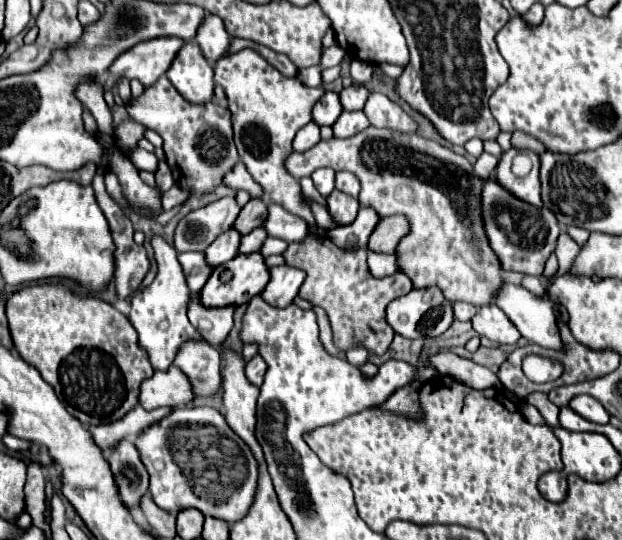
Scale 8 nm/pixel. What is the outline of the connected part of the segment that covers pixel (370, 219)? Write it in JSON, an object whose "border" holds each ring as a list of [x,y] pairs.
{"border":[[[362,206],[356,220],[348,226],[338,226],[328,232],[328,236],[340,246],[340,248],[364,248],[368,244],[368,238],[372,230],[376,228],[380,216],[374,208]]]}

